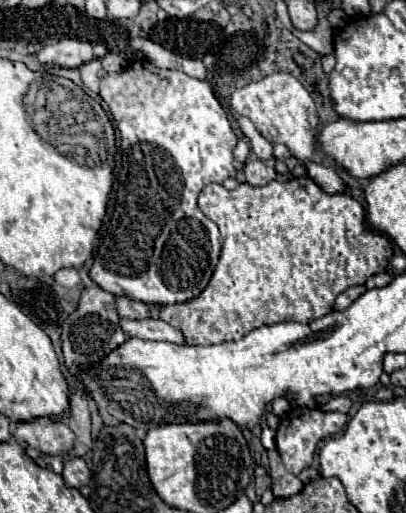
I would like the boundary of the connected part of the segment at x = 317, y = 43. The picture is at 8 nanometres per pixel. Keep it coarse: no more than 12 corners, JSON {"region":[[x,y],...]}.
{"region":[[326,18],[311,32],[293,34],[320,55],[333,51],[333,29]]}

